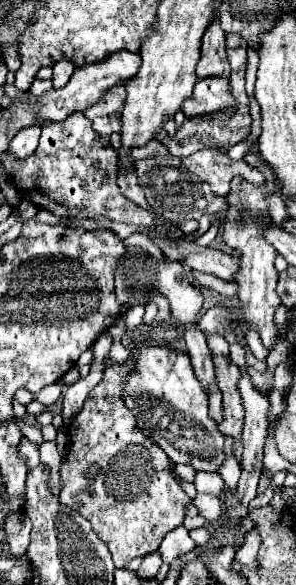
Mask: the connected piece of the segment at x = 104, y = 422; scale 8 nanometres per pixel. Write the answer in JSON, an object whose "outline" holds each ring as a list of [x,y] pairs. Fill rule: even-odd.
{"outline":[[[128,363],[105,368],[103,380],[87,394],[83,410],[69,426],[71,446],[61,466],[63,488],[59,502],[91,522],[95,534],[107,542],[117,568],[123,568],[137,556],[157,552],[161,540],[183,524],[185,508],[191,502],[173,478],[167,454],[139,432],[135,416],[119,398],[125,374],[132,373],[133,366]],[[91,462],[101,466],[101,474],[87,486],[87,482],[79,478],[79,470],[91,466]]]}

